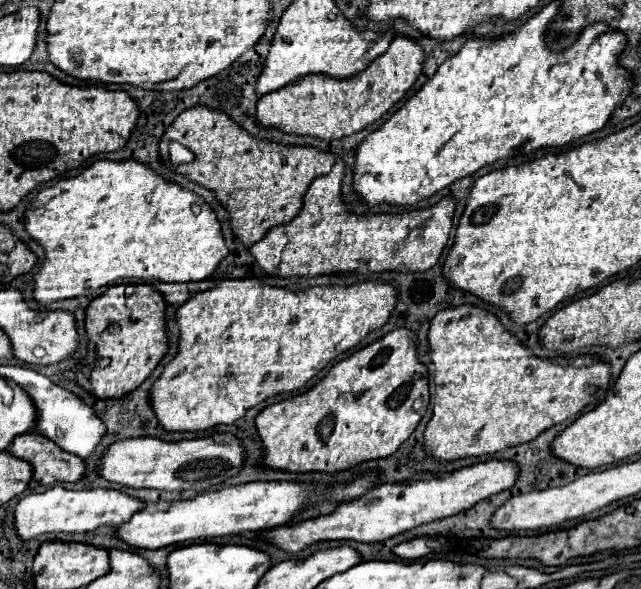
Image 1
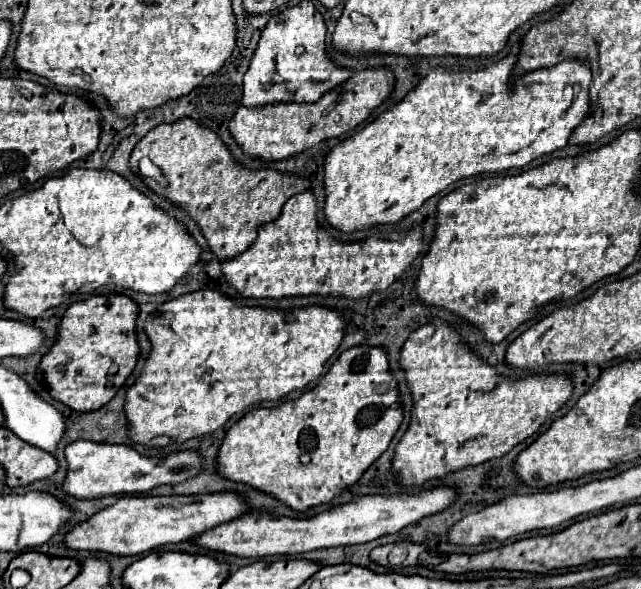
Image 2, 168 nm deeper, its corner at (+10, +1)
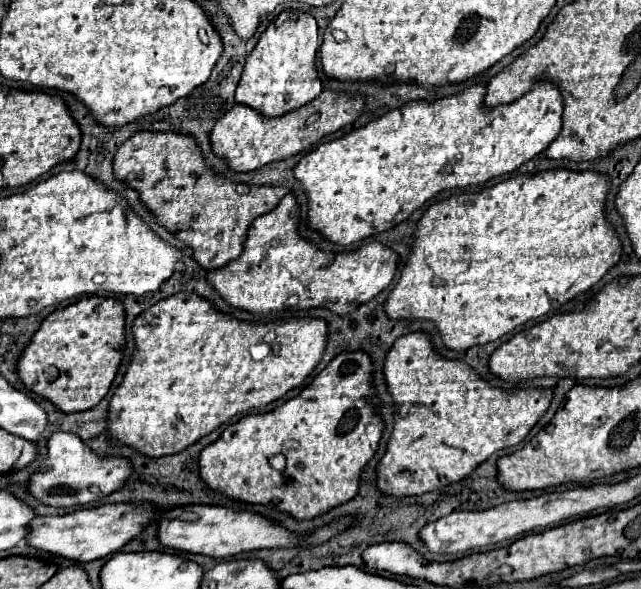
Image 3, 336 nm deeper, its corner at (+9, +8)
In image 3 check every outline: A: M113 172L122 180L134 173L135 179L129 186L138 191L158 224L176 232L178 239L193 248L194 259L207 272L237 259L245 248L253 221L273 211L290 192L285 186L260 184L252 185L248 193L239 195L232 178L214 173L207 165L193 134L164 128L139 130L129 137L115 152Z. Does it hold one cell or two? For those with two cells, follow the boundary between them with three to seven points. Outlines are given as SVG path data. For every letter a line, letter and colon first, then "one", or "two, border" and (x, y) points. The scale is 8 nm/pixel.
A: one

